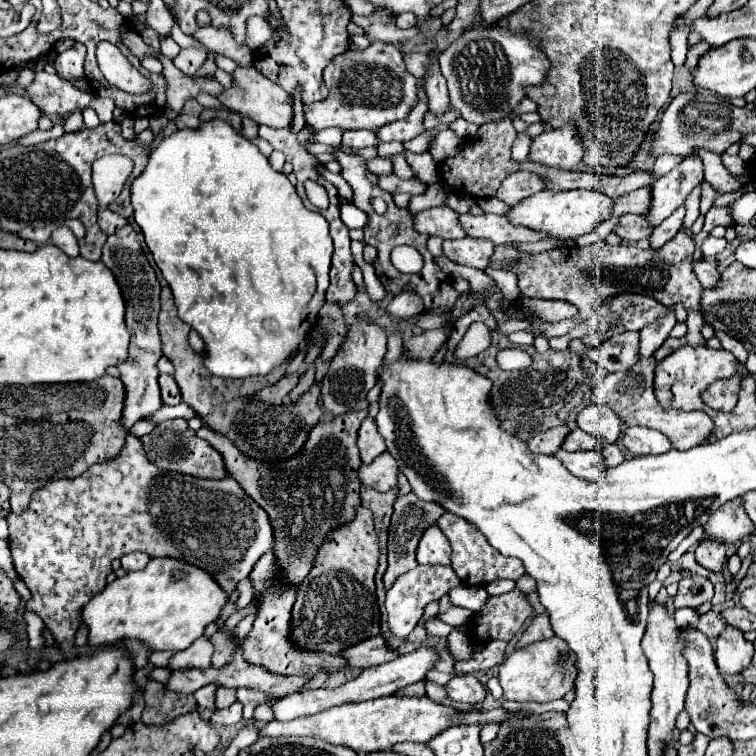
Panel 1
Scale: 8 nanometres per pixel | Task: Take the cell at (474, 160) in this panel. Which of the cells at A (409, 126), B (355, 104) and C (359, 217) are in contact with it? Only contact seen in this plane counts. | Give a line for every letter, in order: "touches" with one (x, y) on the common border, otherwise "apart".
A: apart
B: apart
C: apart

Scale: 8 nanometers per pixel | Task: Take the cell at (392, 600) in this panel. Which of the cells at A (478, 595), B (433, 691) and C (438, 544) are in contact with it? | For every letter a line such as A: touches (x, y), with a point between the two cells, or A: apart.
A: touches (453, 588)
B: apart
C: touches (434, 565)

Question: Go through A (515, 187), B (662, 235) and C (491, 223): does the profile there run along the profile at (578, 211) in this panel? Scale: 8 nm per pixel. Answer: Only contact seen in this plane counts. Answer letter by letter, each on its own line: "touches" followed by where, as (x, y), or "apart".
A: touches (528, 196)
B: apart
C: touches (528, 227)

